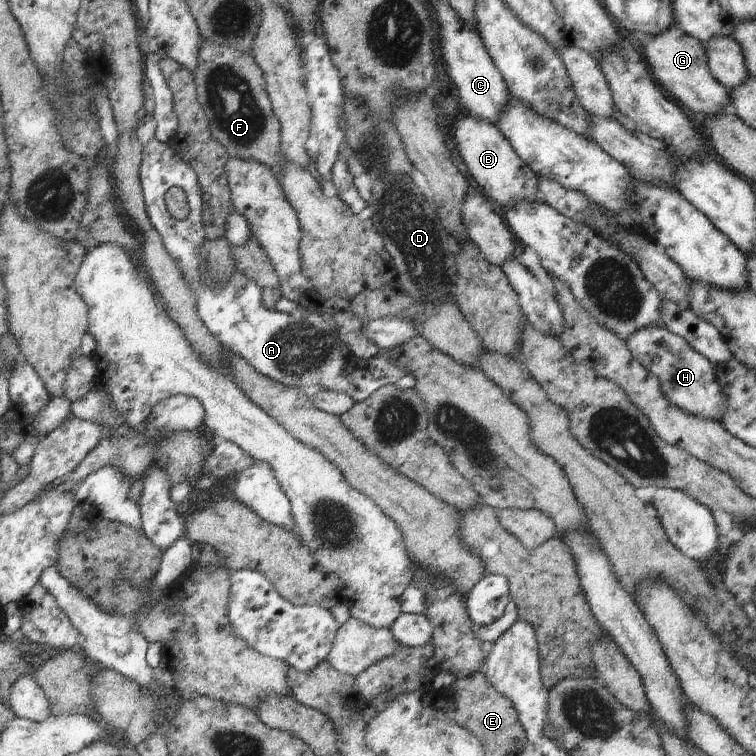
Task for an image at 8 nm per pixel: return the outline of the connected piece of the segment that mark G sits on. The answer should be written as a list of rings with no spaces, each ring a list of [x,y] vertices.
[[[672,24],[666,30],[642,41],[643,56],[652,67],[655,78],[660,80],[662,88],[674,96],[679,105],[686,106],[698,116],[715,115],[722,111],[735,114],[729,90],[712,76],[707,65],[704,44],[699,40],[688,36],[677,24]]]

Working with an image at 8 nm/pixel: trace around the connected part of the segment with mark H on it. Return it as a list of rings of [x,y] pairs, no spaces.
[[[656,322],[654,325],[635,330],[626,342],[632,356],[650,374],[657,376],[664,396],[674,406],[699,417],[719,420],[727,405],[727,398],[715,377],[716,368],[684,338]]]

